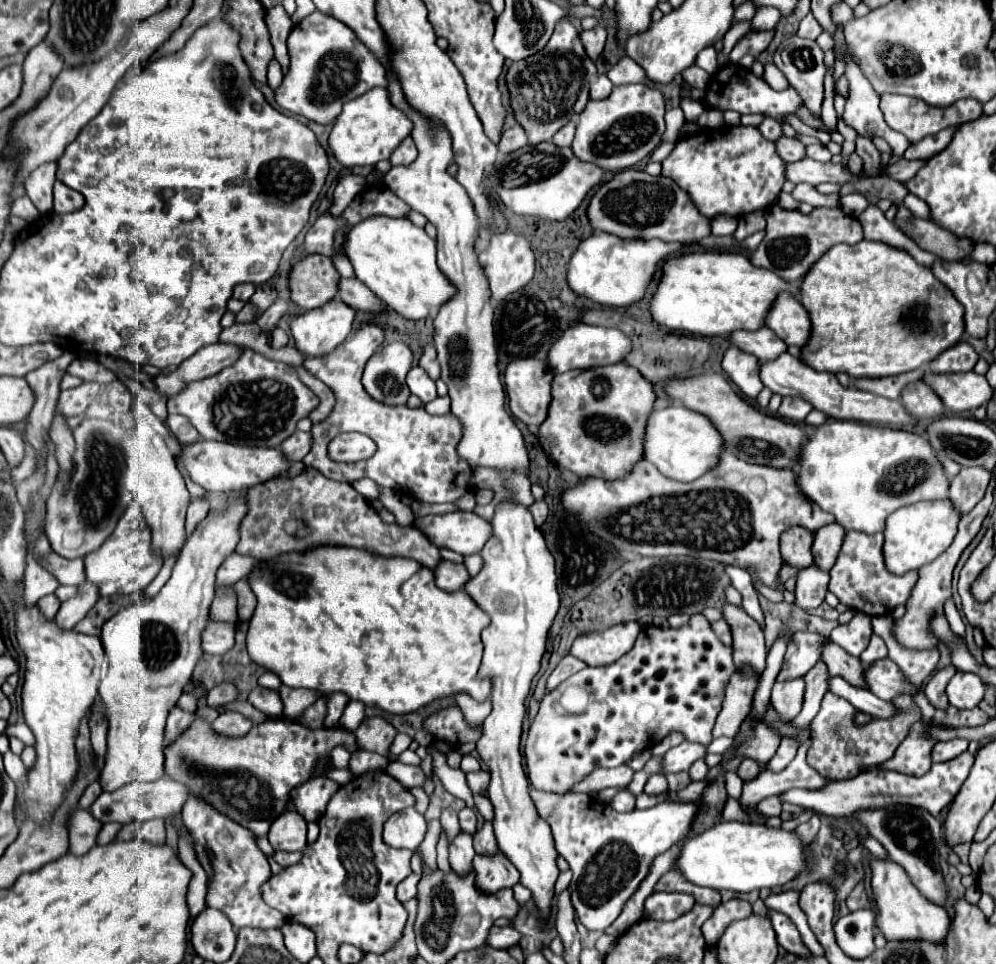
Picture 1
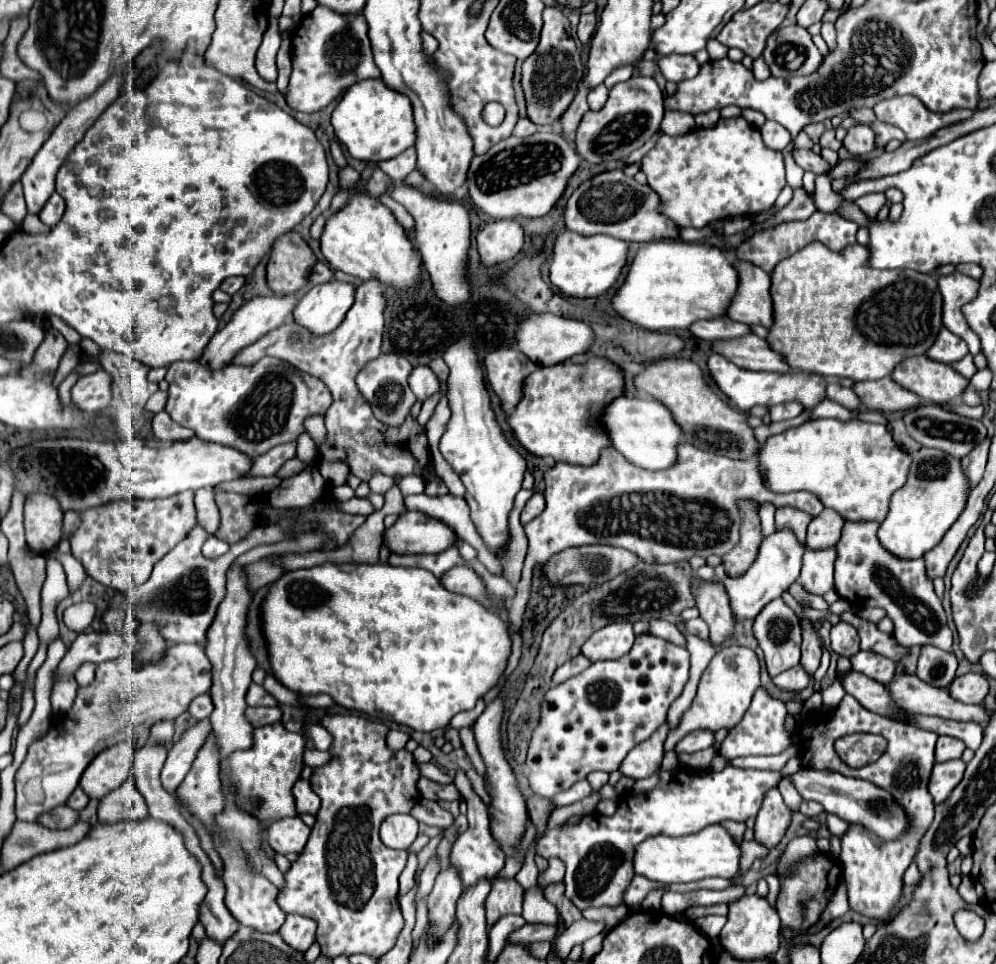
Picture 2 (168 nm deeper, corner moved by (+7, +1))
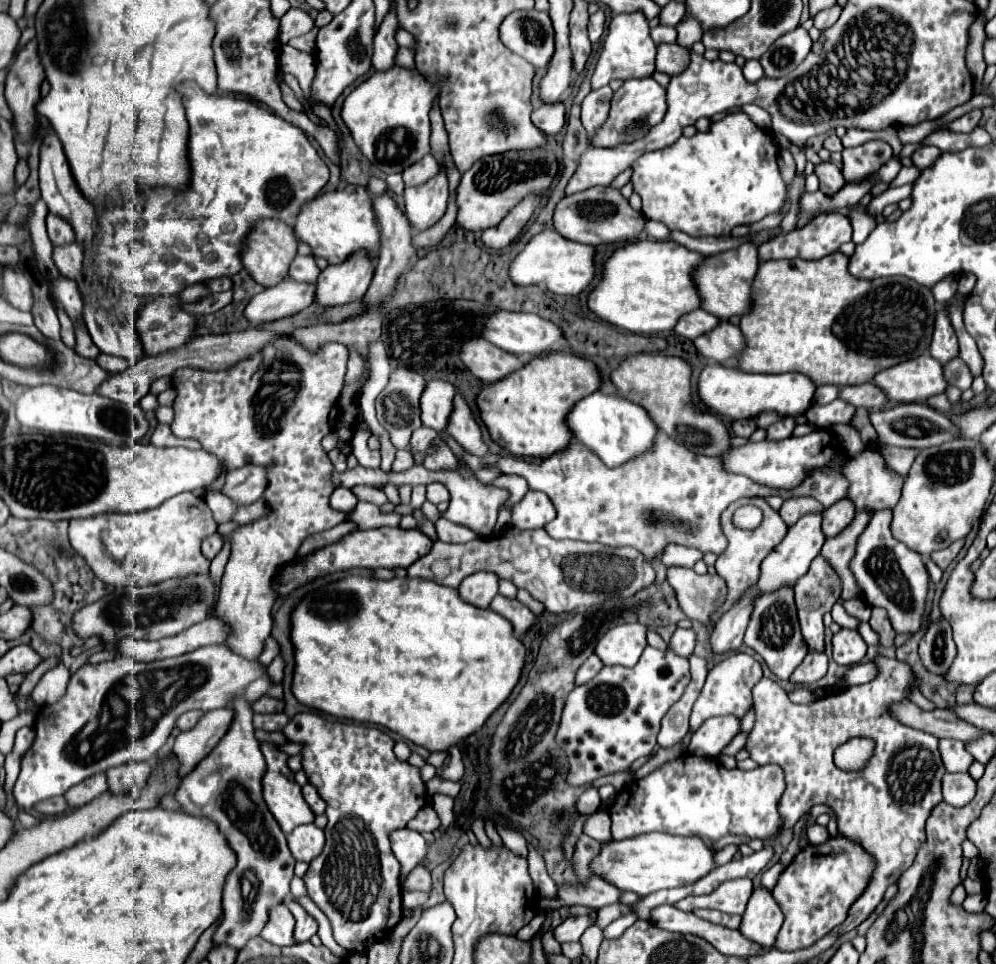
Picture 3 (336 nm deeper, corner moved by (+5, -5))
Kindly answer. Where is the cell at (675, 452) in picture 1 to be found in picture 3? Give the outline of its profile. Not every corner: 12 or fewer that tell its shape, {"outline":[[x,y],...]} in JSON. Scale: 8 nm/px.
{"outline":[[603,392],[567,426],[607,466],[651,452],[661,432],[645,408]]}

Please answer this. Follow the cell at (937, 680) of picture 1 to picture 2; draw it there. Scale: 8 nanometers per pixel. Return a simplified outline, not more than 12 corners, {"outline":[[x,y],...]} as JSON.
{"outline":[[923,646],[917,676],[933,686],[949,686],[957,658],[937,646]]}

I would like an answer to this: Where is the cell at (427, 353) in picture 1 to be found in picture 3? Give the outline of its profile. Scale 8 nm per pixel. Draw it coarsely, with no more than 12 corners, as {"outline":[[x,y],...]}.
{"outline":[[461,392],[445,432],[475,456],[487,454],[481,426]]}

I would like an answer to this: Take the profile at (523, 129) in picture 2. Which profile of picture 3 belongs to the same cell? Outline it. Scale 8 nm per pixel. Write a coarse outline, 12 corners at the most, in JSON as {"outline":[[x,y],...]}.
{"outline":[[563,104],[541,106],[531,120],[553,136],[565,126]]}

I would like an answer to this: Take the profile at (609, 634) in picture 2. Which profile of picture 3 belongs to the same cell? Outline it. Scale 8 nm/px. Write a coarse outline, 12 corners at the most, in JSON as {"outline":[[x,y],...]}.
{"outline":[[643,624],[611,628],[595,648],[605,666],[635,666]]}

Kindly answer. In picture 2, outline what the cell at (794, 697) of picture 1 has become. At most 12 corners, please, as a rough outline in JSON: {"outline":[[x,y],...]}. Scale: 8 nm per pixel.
{"outline":[[801,664],[775,676],[783,690],[807,688],[811,676]]}

